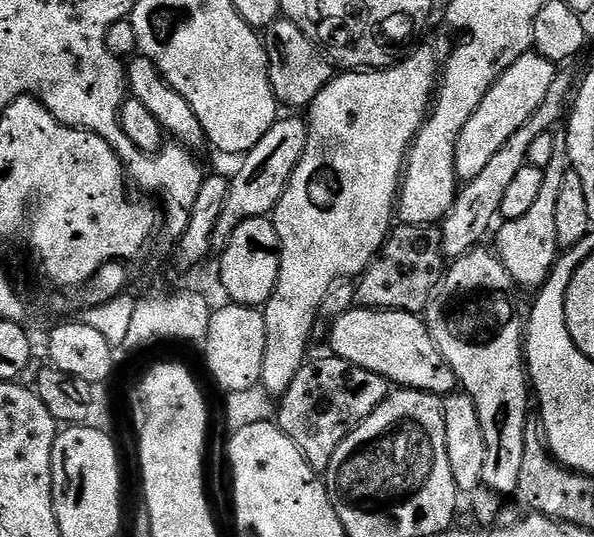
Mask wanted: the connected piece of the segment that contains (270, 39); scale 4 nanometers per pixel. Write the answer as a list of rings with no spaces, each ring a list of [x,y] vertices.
[[[286,19],[274,21],[265,31],[262,42],[267,50],[267,70],[276,101],[283,107],[292,105],[295,111],[299,111],[302,105],[303,108],[310,106],[311,101],[317,99],[317,95],[321,95],[323,88],[331,82],[332,62],[324,56],[319,46],[314,45],[292,21]]]

